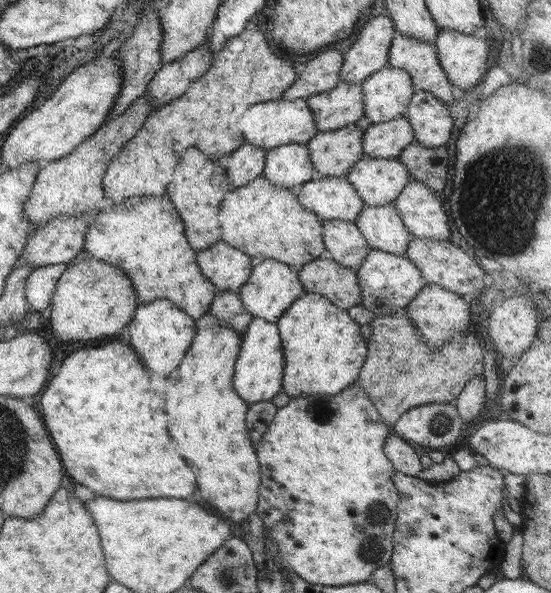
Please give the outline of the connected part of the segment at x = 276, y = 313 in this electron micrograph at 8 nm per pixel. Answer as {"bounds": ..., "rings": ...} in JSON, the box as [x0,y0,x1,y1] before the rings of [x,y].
{"bounds":[240,259,305,323],"rings":[[[259,259],[254,263],[252,273],[246,284],[240,288],[240,300],[252,317],[268,323],[277,323],[292,303],[305,294],[296,268],[275,259]]]}

